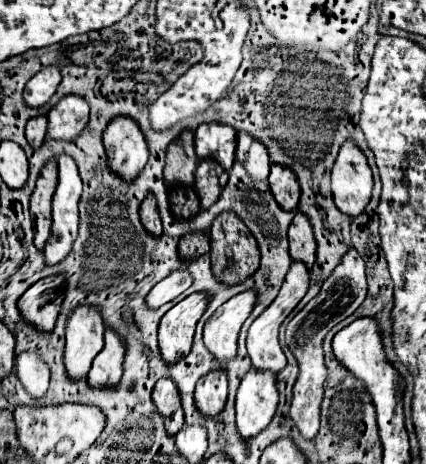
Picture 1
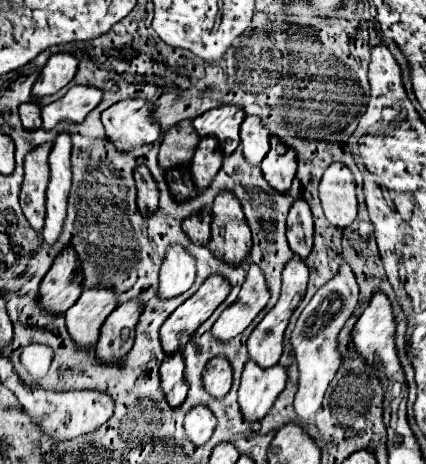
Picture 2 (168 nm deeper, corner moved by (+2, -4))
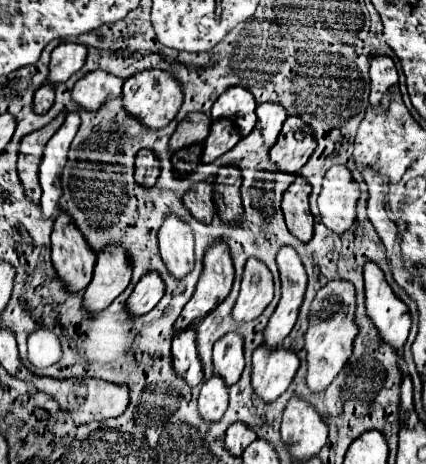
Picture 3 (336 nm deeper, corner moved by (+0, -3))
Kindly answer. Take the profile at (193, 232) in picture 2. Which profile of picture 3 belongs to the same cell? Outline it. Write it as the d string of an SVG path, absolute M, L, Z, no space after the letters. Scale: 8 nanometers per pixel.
M206 179L200 181L198 185L194 185L192 189L188 189L188 193L184 195L184 205L186 209L198 217L198 221L208 223L212 221L216 207L214 207L214 199L212 199L212 181L214 179Z

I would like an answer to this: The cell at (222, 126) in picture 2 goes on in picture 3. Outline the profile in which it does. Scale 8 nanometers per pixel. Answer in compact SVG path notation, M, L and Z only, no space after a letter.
M234 85L234 87L226 89L218 97L218 101L212 105L212 119L222 119L222 117L232 119L238 125L240 135L246 137L256 125L254 109L256 109L254 95L248 89Z

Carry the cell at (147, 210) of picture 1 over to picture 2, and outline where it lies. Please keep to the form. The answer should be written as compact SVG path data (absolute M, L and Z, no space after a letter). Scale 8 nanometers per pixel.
M146 166L134 170L134 180L138 188L138 210L142 216L148 216L158 210L158 188Z

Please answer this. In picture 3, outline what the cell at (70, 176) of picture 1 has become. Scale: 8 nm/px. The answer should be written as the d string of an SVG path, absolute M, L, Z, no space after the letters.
M70 113L66 117L64 125L54 133L54 137L48 141L48 145L44 149L44 157L42 157L40 171L38 171L38 179L40 179L40 187L42 187L40 207L44 211L44 217L56 215L58 201L62 195L60 175L66 165L66 155L68 155L74 135L78 133L78 127L80 127L80 115Z

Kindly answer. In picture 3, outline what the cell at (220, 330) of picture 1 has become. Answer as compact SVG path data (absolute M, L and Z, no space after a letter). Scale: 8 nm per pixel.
M250 257L244 267L240 295L236 299L232 317L234 321L252 321L256 319L272 301L274 283L270 269L256 257Z

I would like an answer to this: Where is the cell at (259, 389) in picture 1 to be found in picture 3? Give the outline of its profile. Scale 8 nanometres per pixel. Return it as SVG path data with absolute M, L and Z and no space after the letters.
M260 345L252 355L252 387L254 387L256 395L262 397L264 401L278 399L292 383L298 367L300 367L300 359L298 359L296 351L286 349L286 347L270 349L268 345Z

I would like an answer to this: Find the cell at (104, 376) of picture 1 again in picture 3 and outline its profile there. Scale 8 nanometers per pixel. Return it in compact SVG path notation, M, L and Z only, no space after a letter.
M150 271L136 283L128 301L128 309L132 315L144 315L158 305L162 295L164 295L164 281L160 279L158 273Z

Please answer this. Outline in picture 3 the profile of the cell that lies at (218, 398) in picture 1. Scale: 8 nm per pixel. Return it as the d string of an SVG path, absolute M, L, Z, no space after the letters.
M226 333L214 345L214 373L234 385L244 371L244 341L240 333Z

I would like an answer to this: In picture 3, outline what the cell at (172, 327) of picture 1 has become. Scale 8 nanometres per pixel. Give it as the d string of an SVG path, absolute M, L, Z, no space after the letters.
M218 239L204 253L204 269L200 281L196 285L192 299L186 303L186 307L182 309L176 321L176 331L182 331L198 323L216 305L220 305L228 297L232 289L232 281L234 281L232 257L228 245Z

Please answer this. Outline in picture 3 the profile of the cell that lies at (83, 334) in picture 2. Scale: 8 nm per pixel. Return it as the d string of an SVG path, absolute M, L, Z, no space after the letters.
M108 243L102 251L98 251L94 277L84 293L86 311L98 313L106 309L128 287L130 277L132 269L126 249L116 243Z

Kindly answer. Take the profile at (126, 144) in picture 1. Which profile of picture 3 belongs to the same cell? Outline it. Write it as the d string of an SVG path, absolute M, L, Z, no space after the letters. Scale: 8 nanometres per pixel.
M144 69L142 73L136 73L124 81L124 91L122 91L124 107L140 123L144 123L152 129L160 129L160 127L168 125L176 117L176 113L182 105L182 99L184 99L182 85L178 85L178 81L176 81L176 77L172 77L172 73L166 73L162 69Z

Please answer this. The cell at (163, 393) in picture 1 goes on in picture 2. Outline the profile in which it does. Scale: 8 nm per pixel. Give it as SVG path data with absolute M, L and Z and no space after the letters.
M182 352L166 356L166 360L160 366L160 380L162 380L162 392L164 392L168 406L172 408L182 406L186 392L188 392L188 384L184 380Z

